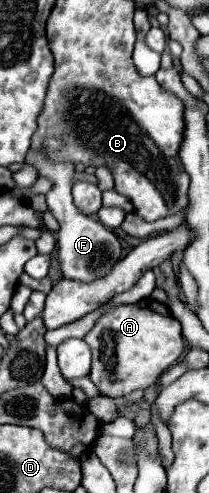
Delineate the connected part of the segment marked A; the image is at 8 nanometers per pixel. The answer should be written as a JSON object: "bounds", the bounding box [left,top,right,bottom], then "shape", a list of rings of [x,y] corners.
{"bounds":[83,299,185,397],"shape":[[[143,299],[133,305],[117,305],[109,309],[83,339],[93,351],[89,377],[99,393],[107,397],[125,397],[135,389],[151,387],[159,375],[181,359],[185,351],[179,321],[155,299]]]}

